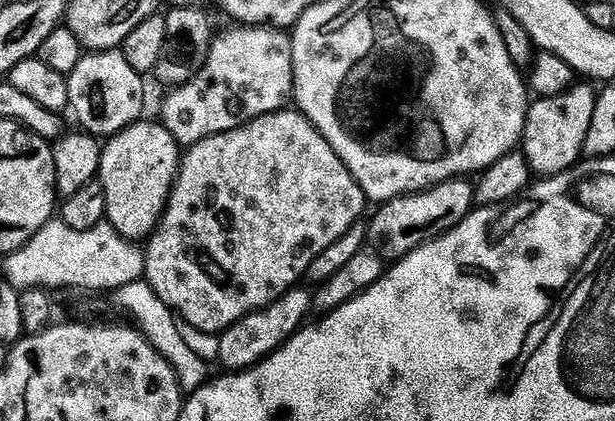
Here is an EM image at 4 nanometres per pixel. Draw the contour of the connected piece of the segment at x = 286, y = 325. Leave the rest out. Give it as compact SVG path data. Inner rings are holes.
M293 289L272 303L265 311L249 316L235 327L223 332L219 338L220 363L228 373L243 373L264 363L269 356L277 353L297 331L301 330L303 321L312 311L312 295L303 295L300 289Z

